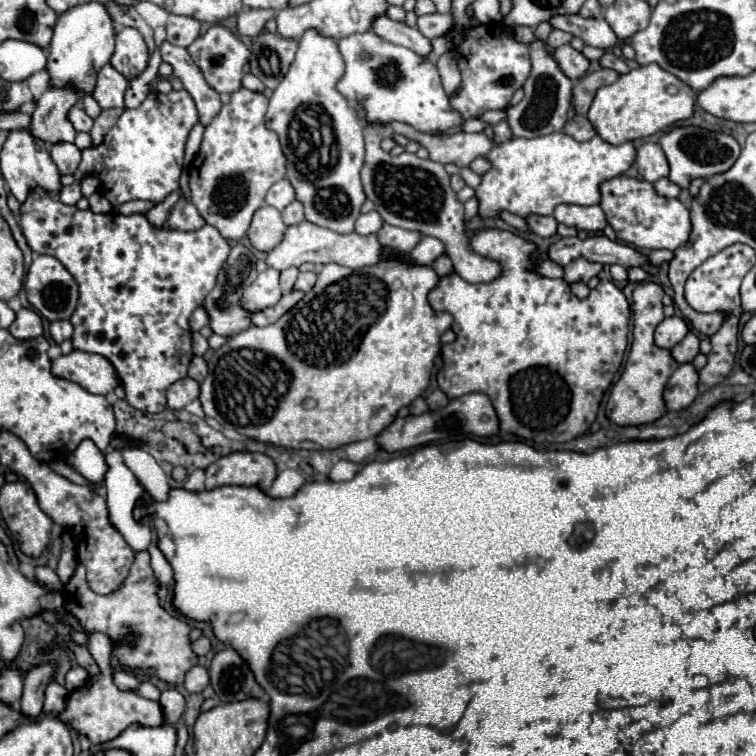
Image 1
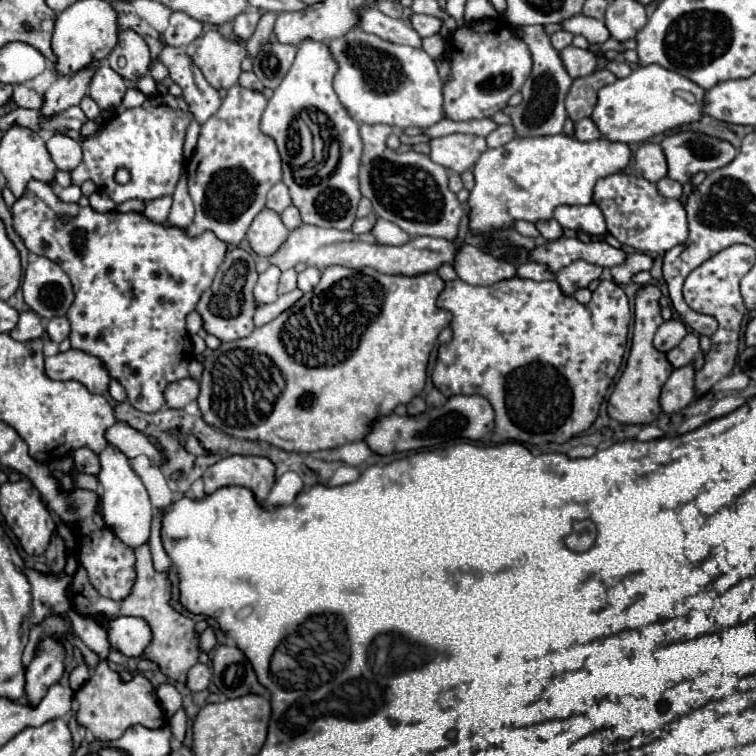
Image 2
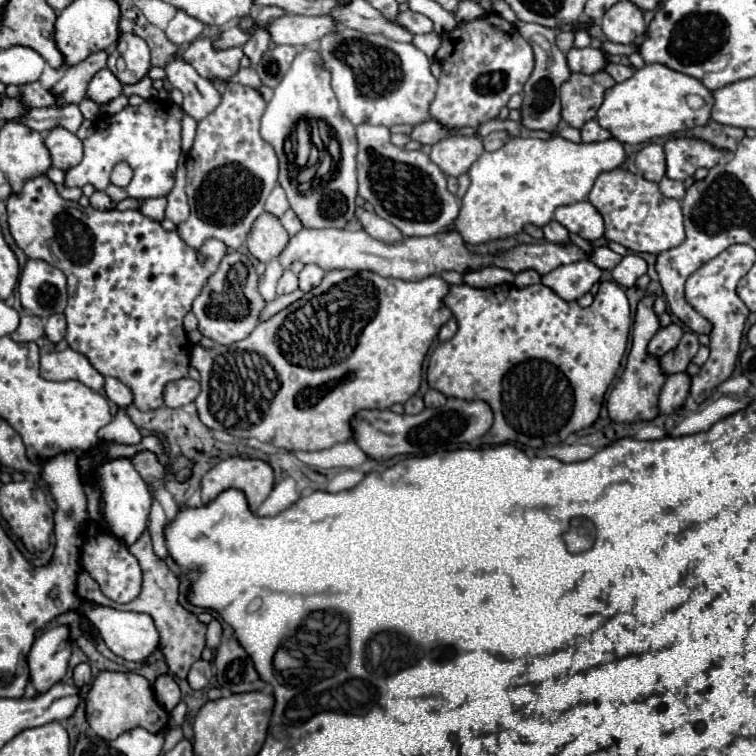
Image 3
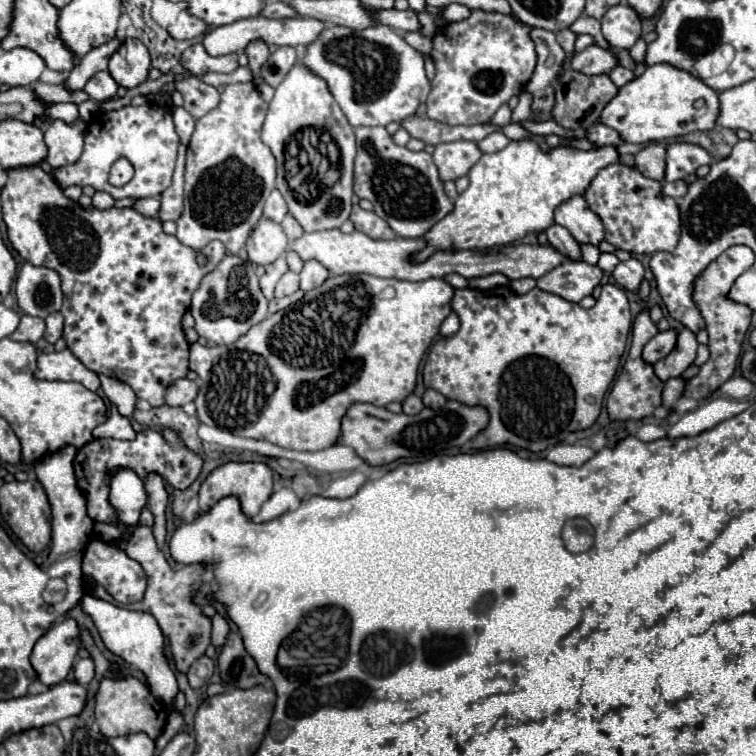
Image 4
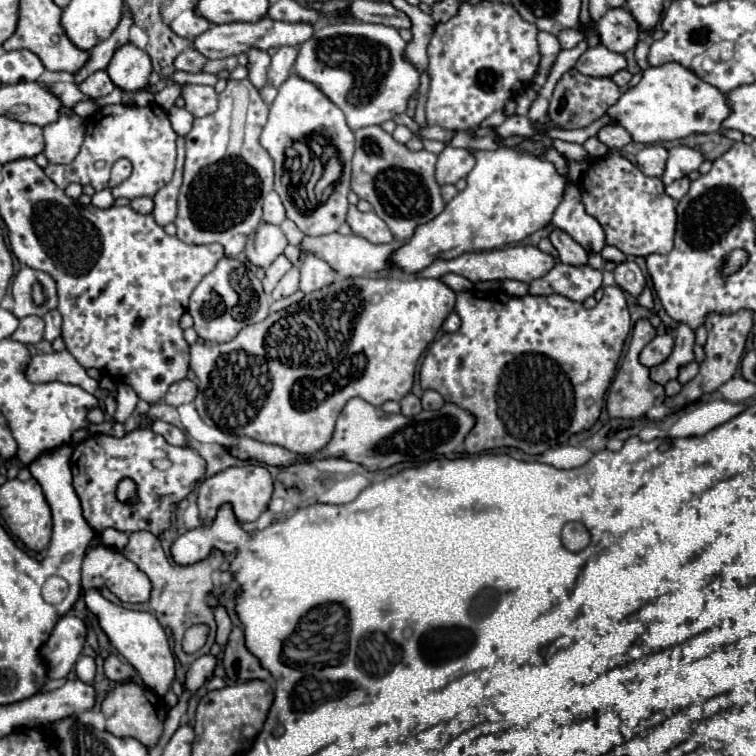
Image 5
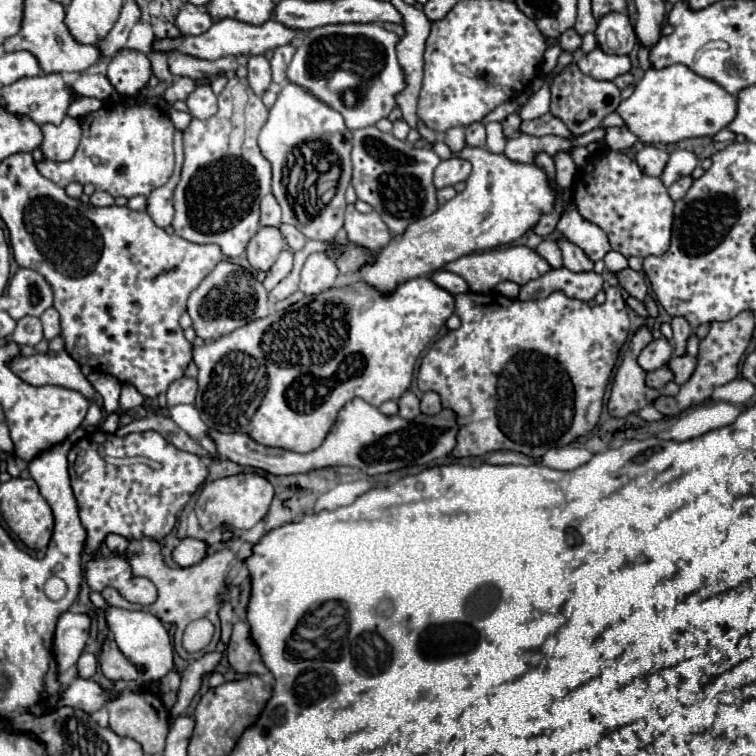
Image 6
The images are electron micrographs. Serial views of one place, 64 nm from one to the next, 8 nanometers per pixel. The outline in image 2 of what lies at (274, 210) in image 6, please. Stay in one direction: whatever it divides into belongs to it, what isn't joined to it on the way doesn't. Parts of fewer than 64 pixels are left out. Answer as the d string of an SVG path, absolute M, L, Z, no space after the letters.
M278 182L272 186L272 190L268 192L268 200L266 200L266 206L276 210L278 214L284 212L284 208L288 208L292 204L290 200L290 194L288 194L288 186L284 182Z

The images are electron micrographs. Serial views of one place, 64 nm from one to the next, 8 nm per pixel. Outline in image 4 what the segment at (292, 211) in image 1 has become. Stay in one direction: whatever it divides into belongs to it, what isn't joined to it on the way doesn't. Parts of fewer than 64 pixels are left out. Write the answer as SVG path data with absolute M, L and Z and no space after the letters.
M290 214L282 220L282 228L284 228L284 232L286 232L286 236L288 236L290 240L294 240L294 238L298 238L298 236L304 234L304 230L302 230L300 224L296 222L296 218L292 218Z

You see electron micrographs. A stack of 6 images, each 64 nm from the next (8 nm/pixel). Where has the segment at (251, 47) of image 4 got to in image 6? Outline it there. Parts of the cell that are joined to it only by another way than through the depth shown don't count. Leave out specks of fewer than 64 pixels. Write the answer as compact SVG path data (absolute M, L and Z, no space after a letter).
M250 56L248 60L248 82L250 88L262 96L264 90L268 90L272 78L270 78L270 62L266 56Z

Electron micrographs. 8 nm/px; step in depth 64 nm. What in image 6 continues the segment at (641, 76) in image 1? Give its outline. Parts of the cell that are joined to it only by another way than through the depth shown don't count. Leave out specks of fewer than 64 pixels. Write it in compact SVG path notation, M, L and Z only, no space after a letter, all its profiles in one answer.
M684 64L668 68L650 68L636 84L632 96L620 102L616 114L624 120L630 132L644 144L674 144L684 138L714 136L726 128L736 116L736 98L716 82L694 74Z

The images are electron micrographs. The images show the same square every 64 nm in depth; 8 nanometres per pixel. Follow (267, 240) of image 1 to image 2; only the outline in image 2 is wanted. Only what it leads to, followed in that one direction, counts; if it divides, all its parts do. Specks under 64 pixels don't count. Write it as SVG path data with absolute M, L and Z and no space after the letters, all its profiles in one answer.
M264 208L264 212L260 212L260 216L252 222L246 238L258 256L268 258L284 244L288 238L288 228L282 224L278 212Z

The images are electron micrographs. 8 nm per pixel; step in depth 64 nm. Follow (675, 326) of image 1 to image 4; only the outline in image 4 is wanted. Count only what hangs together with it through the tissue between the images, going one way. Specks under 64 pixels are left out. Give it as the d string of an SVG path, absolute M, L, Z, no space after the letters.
M668 328L664 332L658 332L646 346L644 346L644 360L648 364L656 364L658 360L666 358L672 348L676 346L676 336L678 332L674 328Z

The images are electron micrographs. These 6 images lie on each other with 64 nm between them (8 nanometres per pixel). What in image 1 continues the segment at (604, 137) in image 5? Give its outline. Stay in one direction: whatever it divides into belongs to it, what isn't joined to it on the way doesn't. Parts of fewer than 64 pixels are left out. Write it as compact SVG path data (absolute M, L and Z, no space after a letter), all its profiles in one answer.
M580 114L566 122L564 132L566 132L568 136L572 136L574 140L578 140L578 142L582 142L582 140L590 140L592 136L596 136L596 132L594 132L592 124L588 122L588 118L586 118L586 116L580 116Z

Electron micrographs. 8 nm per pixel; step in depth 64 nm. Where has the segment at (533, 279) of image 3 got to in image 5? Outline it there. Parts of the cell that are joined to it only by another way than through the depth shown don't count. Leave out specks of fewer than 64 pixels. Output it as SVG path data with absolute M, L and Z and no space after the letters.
M504 280L502 286L504 286L504 290L506 290L510 296L524 296L524 294L528 294L528 284L526 284L526 282Z

